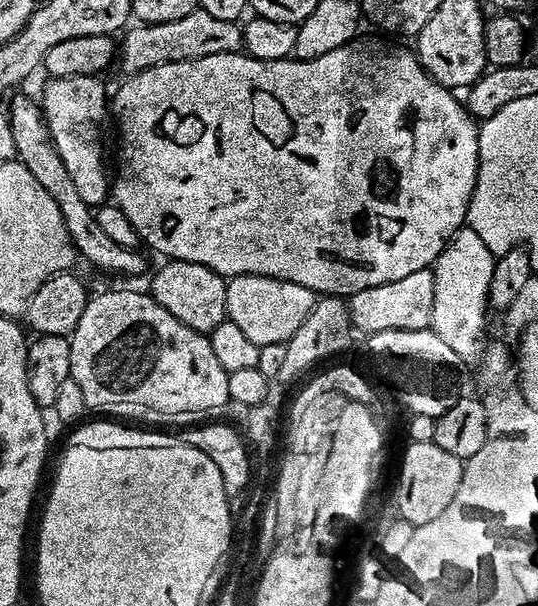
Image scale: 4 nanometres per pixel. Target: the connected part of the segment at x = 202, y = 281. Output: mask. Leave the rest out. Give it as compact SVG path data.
M170 259L162 262L164 265L155 273L151 281L149 292L169 315L173 315L185 327L193 327L198 333L210 335L217 323L225 320L227 308L225 307L225 291L227 281L220 273L215 273L201 263L188 261L173 261Z

